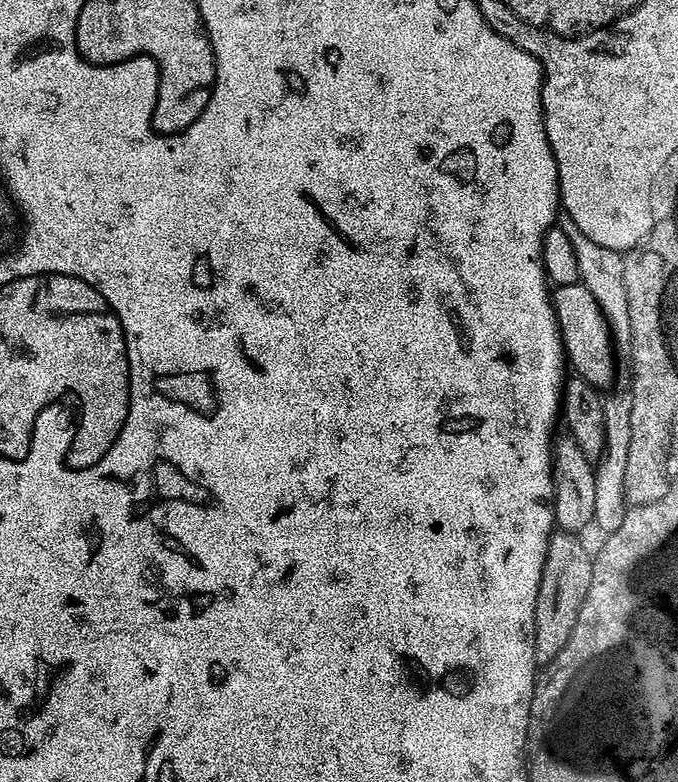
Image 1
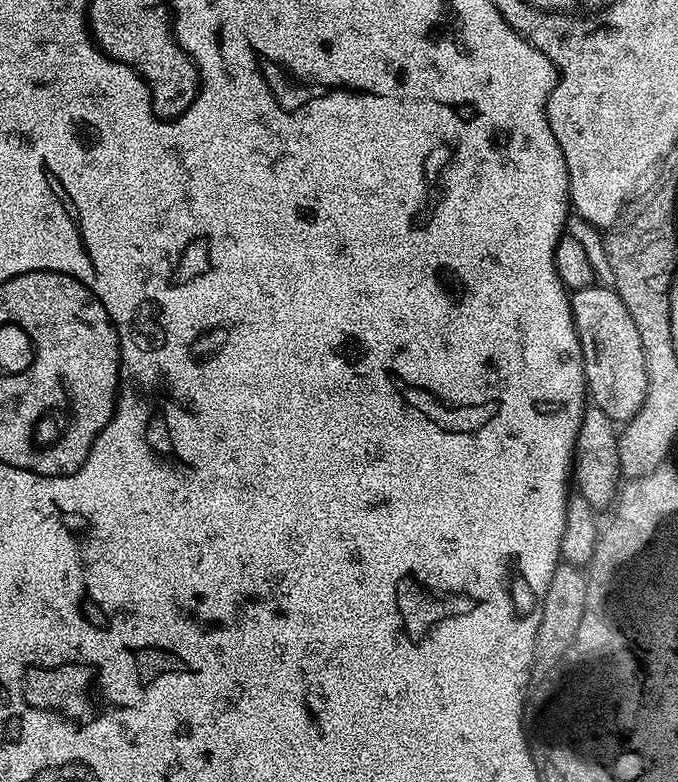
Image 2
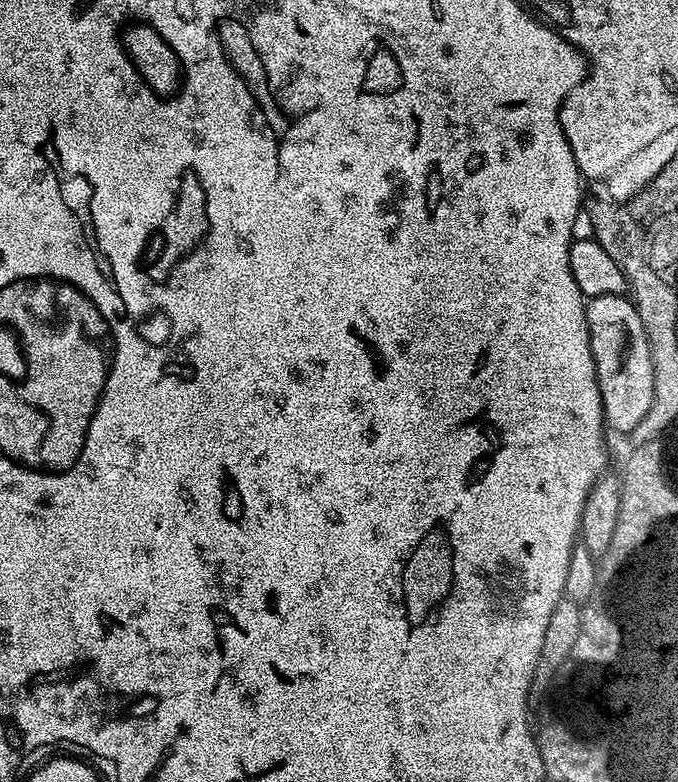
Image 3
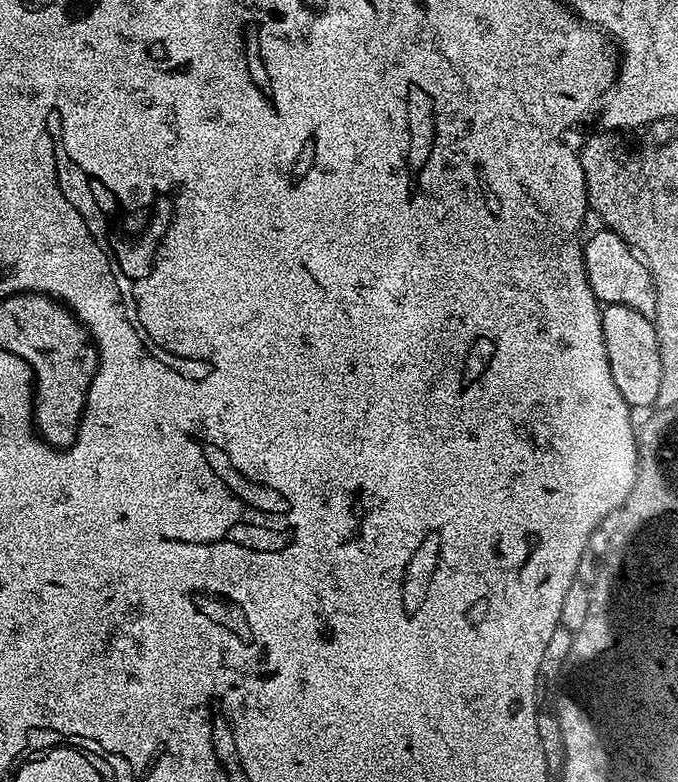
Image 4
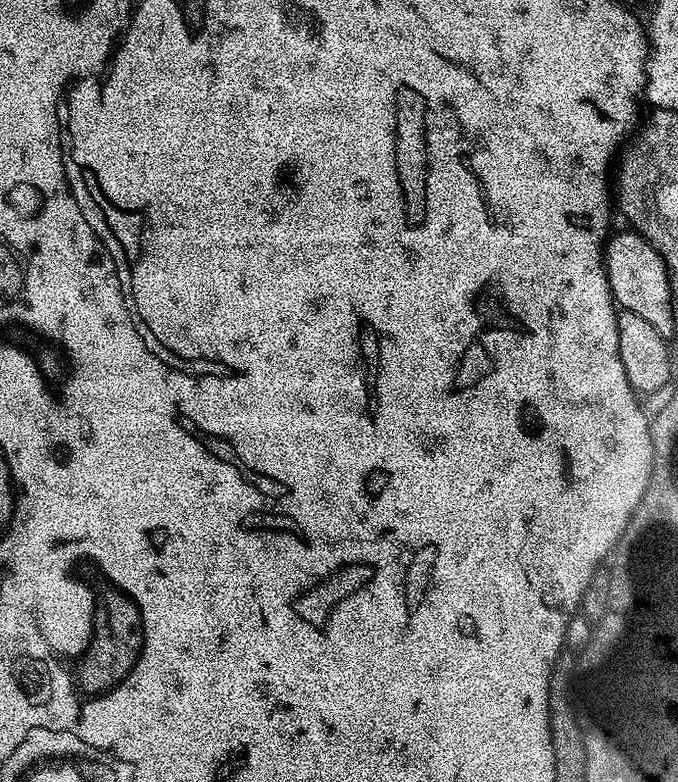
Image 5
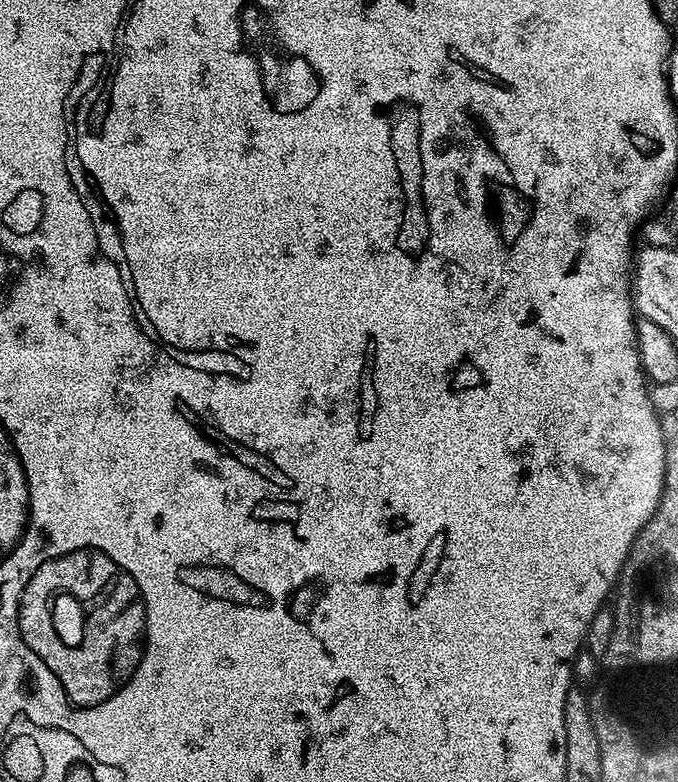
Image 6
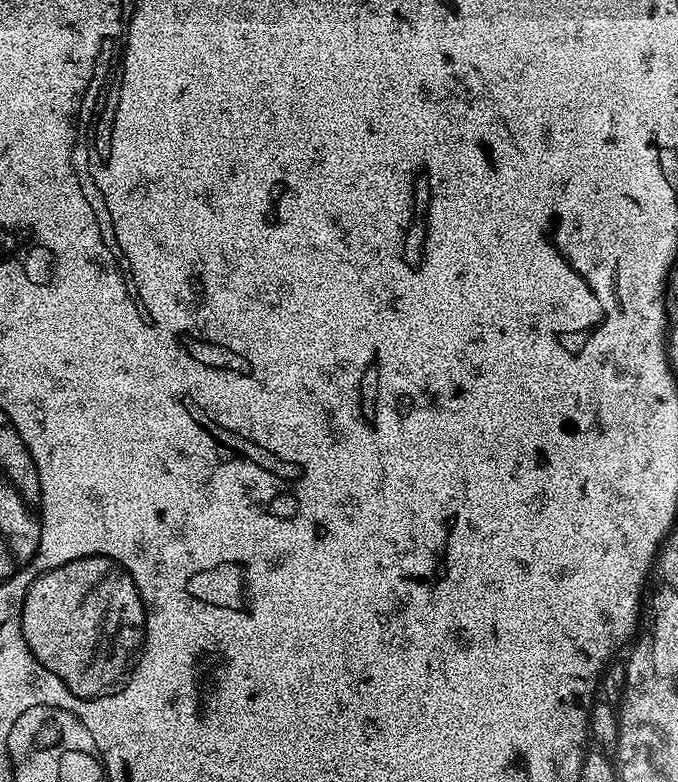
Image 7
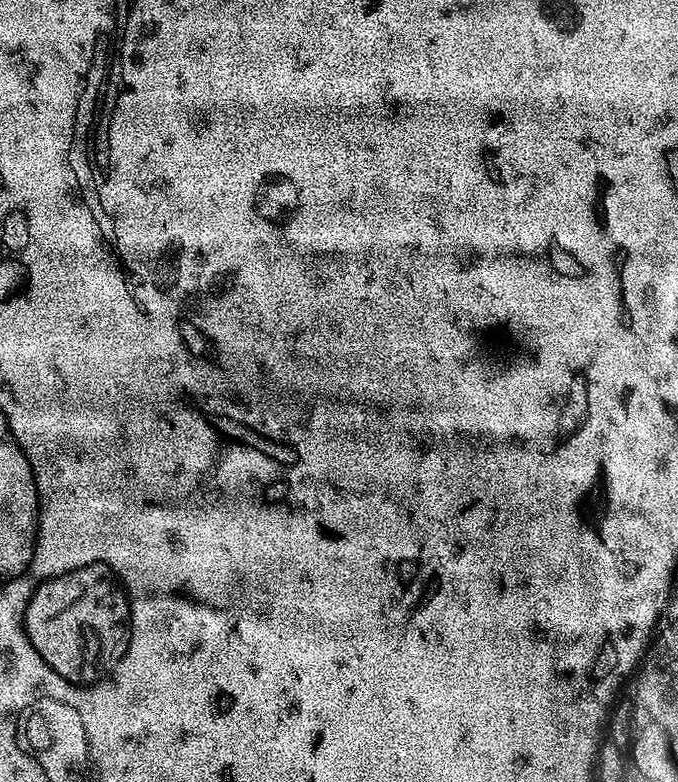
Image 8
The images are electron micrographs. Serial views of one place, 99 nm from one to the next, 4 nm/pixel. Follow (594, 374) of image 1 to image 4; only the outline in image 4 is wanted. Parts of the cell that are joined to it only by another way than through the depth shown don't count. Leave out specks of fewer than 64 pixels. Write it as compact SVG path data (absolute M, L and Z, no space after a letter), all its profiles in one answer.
M603 305L600 317L606 358L610 362L610 374L614 374L614 386L618 386L618 394L622 394L633 410L651 409L658 398L658 386L662 386L662 358L658 354L655 323L637 310L622 305Z

